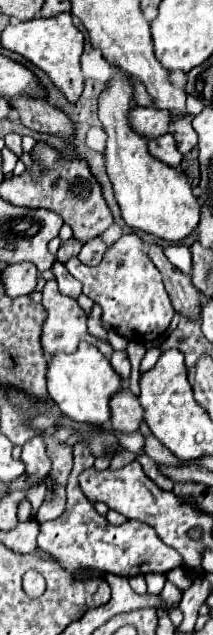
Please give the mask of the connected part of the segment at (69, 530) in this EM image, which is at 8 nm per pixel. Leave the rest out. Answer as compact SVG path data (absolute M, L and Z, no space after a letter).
M73 442L73 470L69 474L67 482L67 508L65 514L53 522L39 524L39 536L37 546L45 552L51 552L67 570L69 574L75 574L79 570L101 570L111 572L119 576L137 576L137 574L149 574L149 572L171 572L179 566L183 566L181 554L177 554L173 548L161 542L157 532L141 522L129 520L123 526L109 526L109 522L97 514L95 506L89 504L77 484L77 476L81 470L93 466L93 452L89 444L85 442Z

